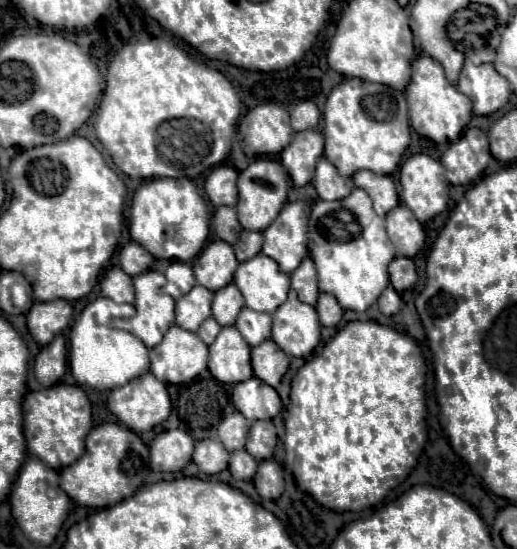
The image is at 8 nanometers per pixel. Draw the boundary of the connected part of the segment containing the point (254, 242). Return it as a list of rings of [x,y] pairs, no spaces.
[[[241,231],[239,241],[233,245],[237,259],[247,261],[247,259],[255,257],[257,253],[261,253],[261,243],[263,243],[261,233],[257,233],[257,231]]]

